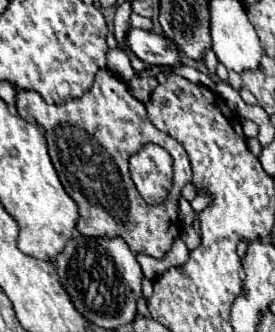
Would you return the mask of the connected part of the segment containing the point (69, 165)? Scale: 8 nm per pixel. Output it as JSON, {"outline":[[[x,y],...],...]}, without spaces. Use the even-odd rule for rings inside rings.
{"outline":[[[104,68],[98,70],[92,88],[82,98],[68,100],[66,104],[46,104],[38,92],[18,90],[16,108],[24,120],[44,128],[58,178],[78,206],[80,218],[76,228],[80,234],[96,238],[120,236],[132,252],[154,258],[162,258],[170,250],[174,238],[180,236],[178,200],[184,184],[192,180],[190,160],[182,144],[148,120],[146,106],[130,94],[126,82]],[[148,142],[162,146],[174,158],[174,188],[160,206],[144,202],[128,170],[130,154]]]}

